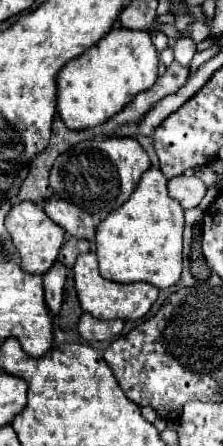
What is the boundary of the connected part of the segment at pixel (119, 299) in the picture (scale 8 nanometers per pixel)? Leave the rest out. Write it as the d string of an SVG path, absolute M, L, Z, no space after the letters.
M94 251L78 255L72 271L74 271L74 283L76 283L76 291L78 291L78 299L80 299L82 309L98 319L116 319L116 317L124 319L124 321L126 319L140 319L150 311L150 307L158 299L158 287L152 287L150 283L120 285L120 283L112 283L112 281L104 279L98 271Z

